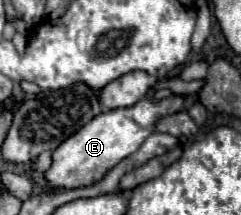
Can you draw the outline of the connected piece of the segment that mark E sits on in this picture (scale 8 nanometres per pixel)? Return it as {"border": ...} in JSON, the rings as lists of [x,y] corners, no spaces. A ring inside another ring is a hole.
{"border":[[[171,95],[162,99],[160,103],[152,103],[150,99],[142,99],[132,107],[126,109],[112,109],[106,113],[100,113],[92,123],[86,123],[76,131],[76,135],[64,139],[56,151],[52,151],[52,165],[44,173],[46,183],[52,189],[78,189],[78,187],[90,187],[116,167],[124,157],[132,155],[144,139],[154,133],[154,123],[162,115],[177,113],[182,110],[185,96]]]}

